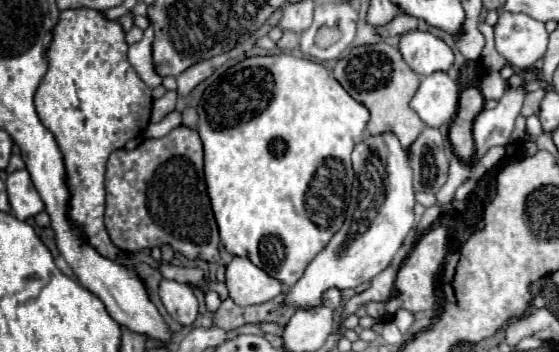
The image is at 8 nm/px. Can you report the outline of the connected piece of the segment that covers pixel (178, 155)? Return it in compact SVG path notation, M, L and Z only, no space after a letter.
M176 127L166 137L144 139L136 149L118 149L108 157L106 163L106 229L116 247L122 251L142 251L160 245L170 245L188 259L202 259L214 263L220 259L220 235L208 205L208 193L202 169L202 141L196 129Z

